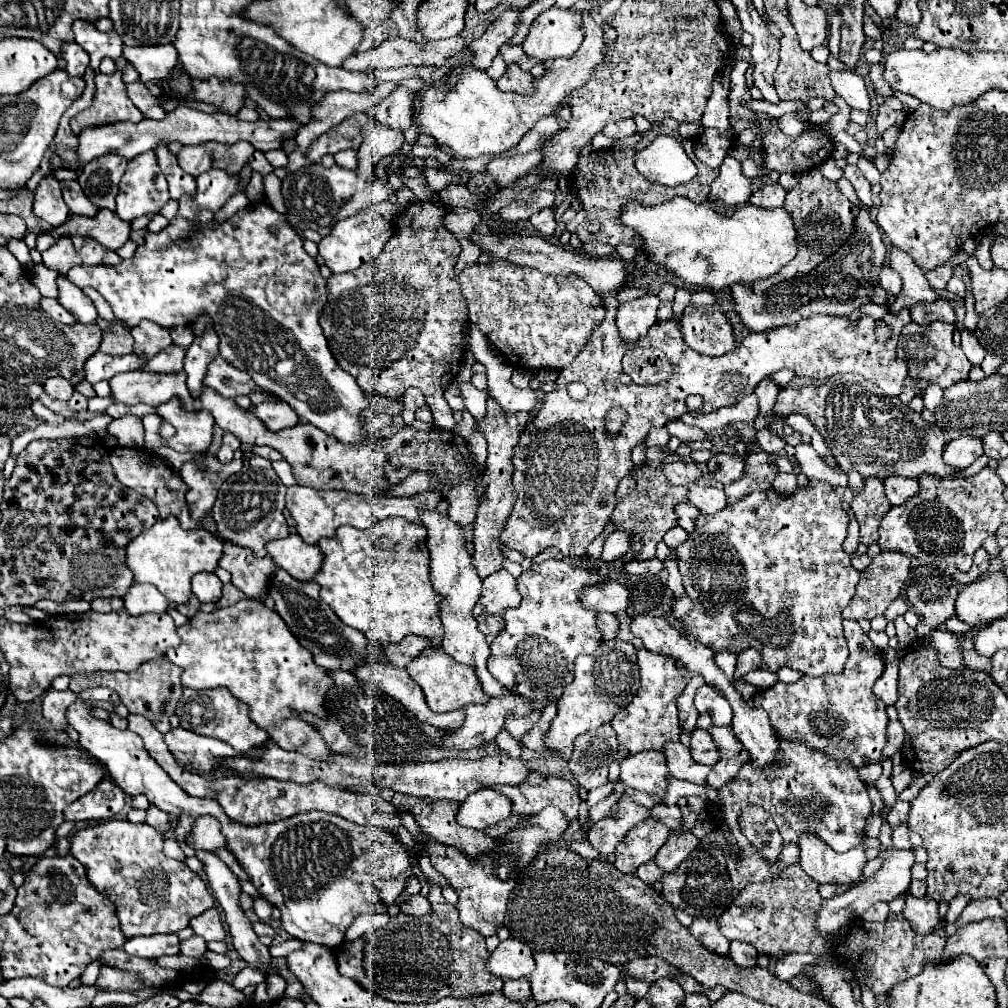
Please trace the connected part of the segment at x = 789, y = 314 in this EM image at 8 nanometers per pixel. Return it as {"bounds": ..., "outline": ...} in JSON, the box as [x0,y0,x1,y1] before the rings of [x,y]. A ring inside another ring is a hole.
{"bounds":[731,207,887,331],"outline":[[[857,207],[857,209],[859,213],[855,217],[855,225],[849,241],[835,255],[831,255],[821,265],[817,265],[811,273],[801,275],[793,281],[783,281],[767,289],[763,295],[755,295],[745,285],[731,287],[733,309],[749,331],[767,331],[771,327],[797,323],[801,319],[809,319],[815,313],[849,317],[861,305],[871,303],[871,295],[877,287],[875,275],[879,275],[885,265],[887,247],[883,243],[879,225],[871,221],[869,209],[867,207]]]}

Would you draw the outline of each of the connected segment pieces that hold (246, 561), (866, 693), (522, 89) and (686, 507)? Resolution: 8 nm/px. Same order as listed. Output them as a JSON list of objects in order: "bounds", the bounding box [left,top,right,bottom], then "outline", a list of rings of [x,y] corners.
[{"bounds":[215,533,275,599],"outline":[[[215,533],[215,537],[225,545],[219,567],[231,573],[233,585],[239,587],[247,597],[265,599],[267,579],[275,571],[273,559],[269,555],[265,555],[263,559],[255,559],[253,553],[247,553],[247,549],[239,549],[239,545],[229,545],[229,541],[221,539],[219,533]]]},{"bounds":[753,621,889,767],"outline":[[[843,621],[845,639],[849,647],[849,659],[841,675],[803,675],[795,683],[775,683],[771,689],[757,691],[753,705],[769,713],[775,733],[783,741],[797,741],[817,749],[827,757],[849,761],[855,767],[865,767],[869,763],[881,763],[883,749],[887,745],[887,725],[889,717],[885,703],[873,693],[875,681],[885,671],[881,651],[871,643],[871,639],[861,631],[857,621]]]},{"bounds":[497,65,535,93],"outline":[[[509,65],[505,75],[497,79],[497,87],[501,91],[515,91],[515,93],[533,93],[535,79],[529,71],[523,71],[519,65]]]},{"bounds":[679,503,699,533],"outline":[[[683,503],[679,505],[679,523],[685,531],[691,533],[691,529],[695,527],[695,519],[699,517],[699,509],[693,503]]]}]

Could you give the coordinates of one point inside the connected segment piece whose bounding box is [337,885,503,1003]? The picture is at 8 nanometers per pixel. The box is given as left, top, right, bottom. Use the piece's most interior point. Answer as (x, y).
(410, 960)

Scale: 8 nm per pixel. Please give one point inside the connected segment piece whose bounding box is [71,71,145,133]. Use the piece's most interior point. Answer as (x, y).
(111, 104)

